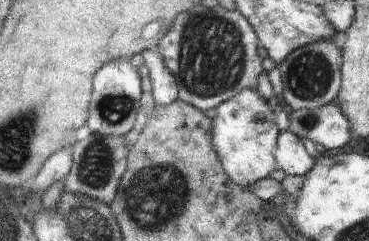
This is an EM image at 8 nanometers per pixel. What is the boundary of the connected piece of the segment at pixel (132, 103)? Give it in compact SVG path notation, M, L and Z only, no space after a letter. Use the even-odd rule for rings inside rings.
M113 60L102 67L94 79L94 93L90 105L88 127L98 136L126 136L138 122L142 109L142 77L129 60Z

